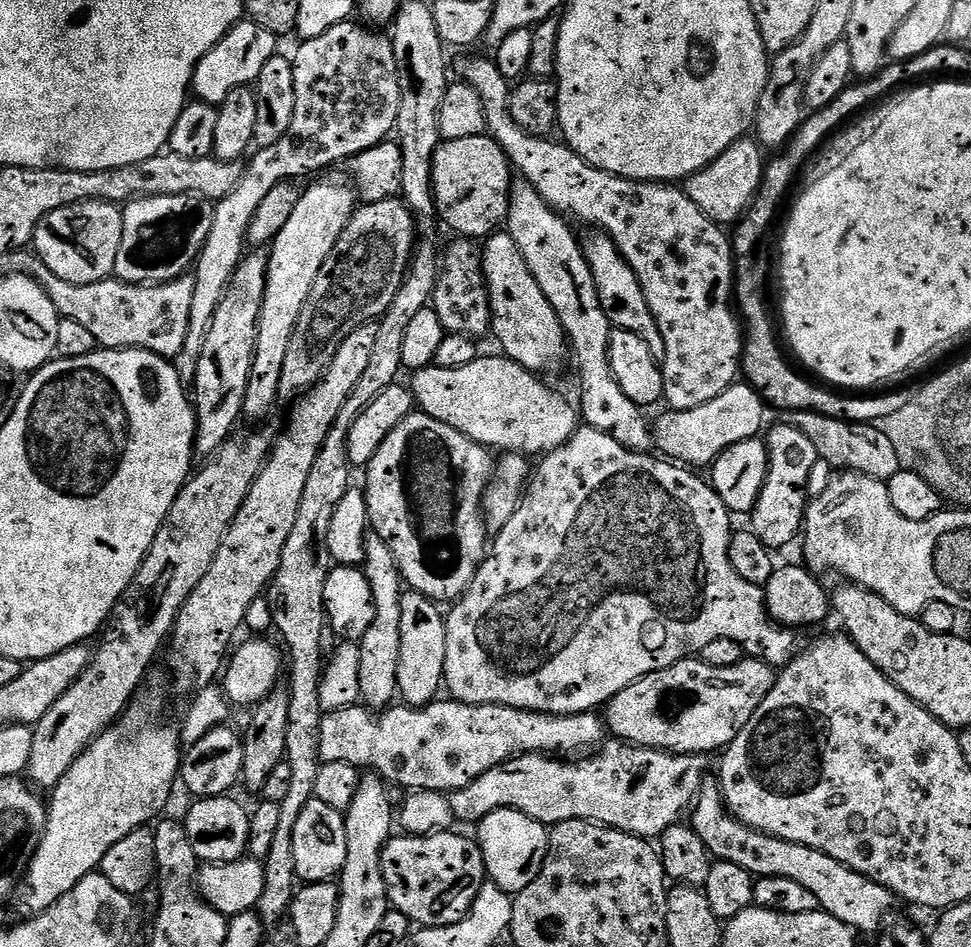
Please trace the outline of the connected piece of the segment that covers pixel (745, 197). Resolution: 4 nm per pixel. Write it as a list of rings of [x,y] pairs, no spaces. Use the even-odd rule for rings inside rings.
[[[745,138],[734,142],[721,156],[714,158],[714,162],[683,181],[683,190],[690,202],[694,202],[694,206],[706,214],[706,218],[721,226],[735,225],[747,213],[749,204],[755,200],[756,191],[760,188],[766,163],[763,154],[761,145],[755,139]]]

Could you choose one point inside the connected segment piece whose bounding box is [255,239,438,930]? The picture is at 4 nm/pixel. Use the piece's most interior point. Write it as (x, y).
(296, 595)

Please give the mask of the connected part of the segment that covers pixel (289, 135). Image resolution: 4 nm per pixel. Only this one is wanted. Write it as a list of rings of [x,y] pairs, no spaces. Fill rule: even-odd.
[[[347,20],[340,23],[338,26],[331,27],[330,30],[318,38],[303,41],[297,50],[296,56],[291,57],[292,65],[294,66],[294,118],[290,118],[290,130],[286,130],[286,134],[282,134],[282,138],[278,138],[278,142],[274,142],[274,146],[266,146],[251,153],[252,161],[247,161],[244,164],[244,173],[238,182],[238,186],[234,186],[234,190],[230,190],[230,194],[226,194],[226,198],[215,201],[212,210],[212,221],[210,222],[210,234],[206,234],[206,242],[200,251],[200,257],[196,260],[194,265],[194,298],[190,305],[190,324],[188,326],[188,333],[186,334],[185,349],[192,354],[199,353],[200,347],[208,330],[210,322],[214,318],[214,310],[218,310],[218,302],[222,302],[222,294],[224,288],[230,282],[230,278],[234,274],[234,270],[239,266],[242,257],[246,252],[246,241],[248,239],[248,227],[254,218],[254,214],[258,214],[258,206],[262,206],[262,202],[266,202],[266,194],[270,194],[270,190],[274,190],[274,186],[285,182],[295,181],[295,176],[308,176],[311,172],[320,172],[323,168],[328,168],[331,164],[343,165],[345,162],[357,156],[360,152],[370,150],[375,144],[381,144],[384,140],[389,139],[395,133],[396,119],[398,118],[398,106],[400,105],[400,75],[398,74],[398,62],[394,62],[394,46],[391,39],[384,33],[378,34],[376,30],[358,24],[354,21]]]

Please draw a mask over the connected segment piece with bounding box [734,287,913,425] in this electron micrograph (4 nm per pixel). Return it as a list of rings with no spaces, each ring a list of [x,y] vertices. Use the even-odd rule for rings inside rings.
[[[737,287],[734,292],[734,304],[746,325],[746,339],[742,344],[742,376],[755,388],[765,405],[772,407],[773,404],[774,407],[780,408],[781,413],[817,412],[835,420],[846,420],[850,424],[875,425],[876,421],[890,418],[890,414],[902,410],[902,406],[910,402],[913,393],[908,390],[888,392],[885,396],[872,396],[876,394],[841,394],[819,383],[811,384],[807,380],[809,377],[799,376],[788,365],[787,358],[780,353],[780,344],[776,341],[776,332],[772,329],[771,318],[768,317],[767,294],[760,288]],[[827,390],[832,392],[827,392]]]

